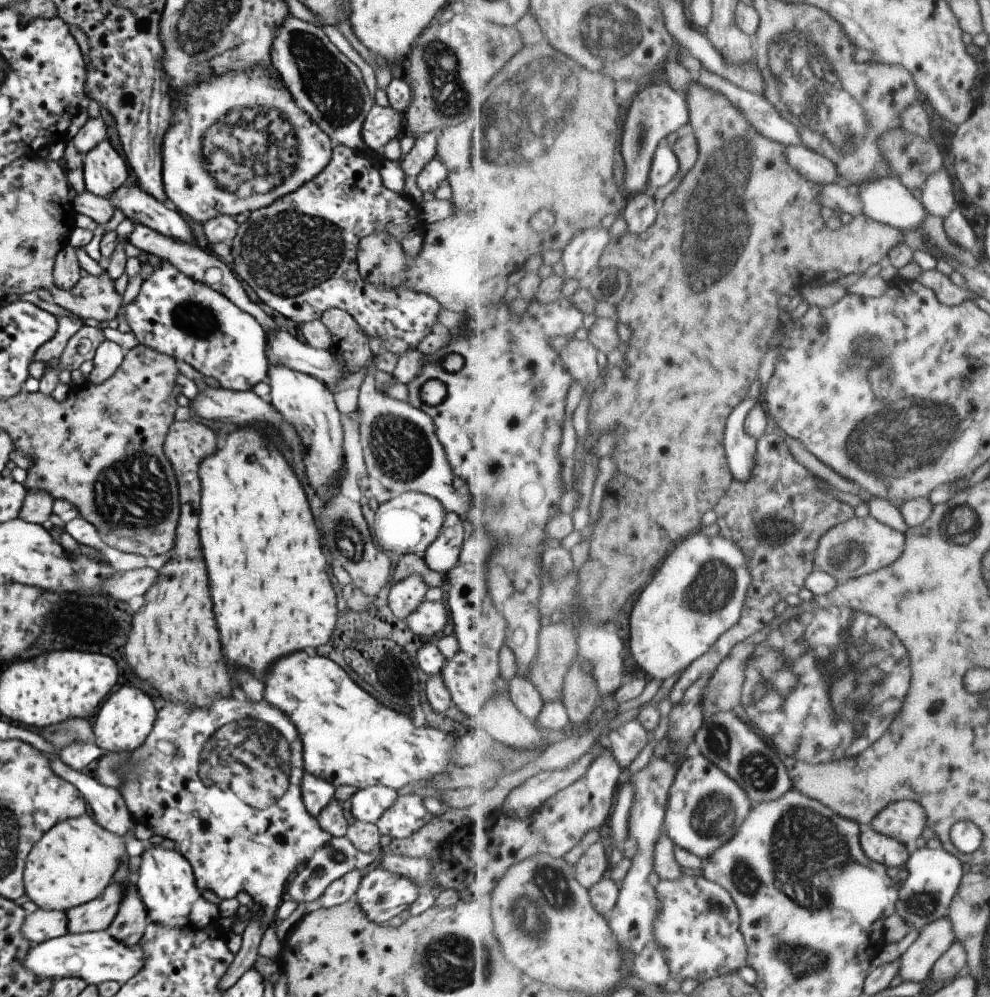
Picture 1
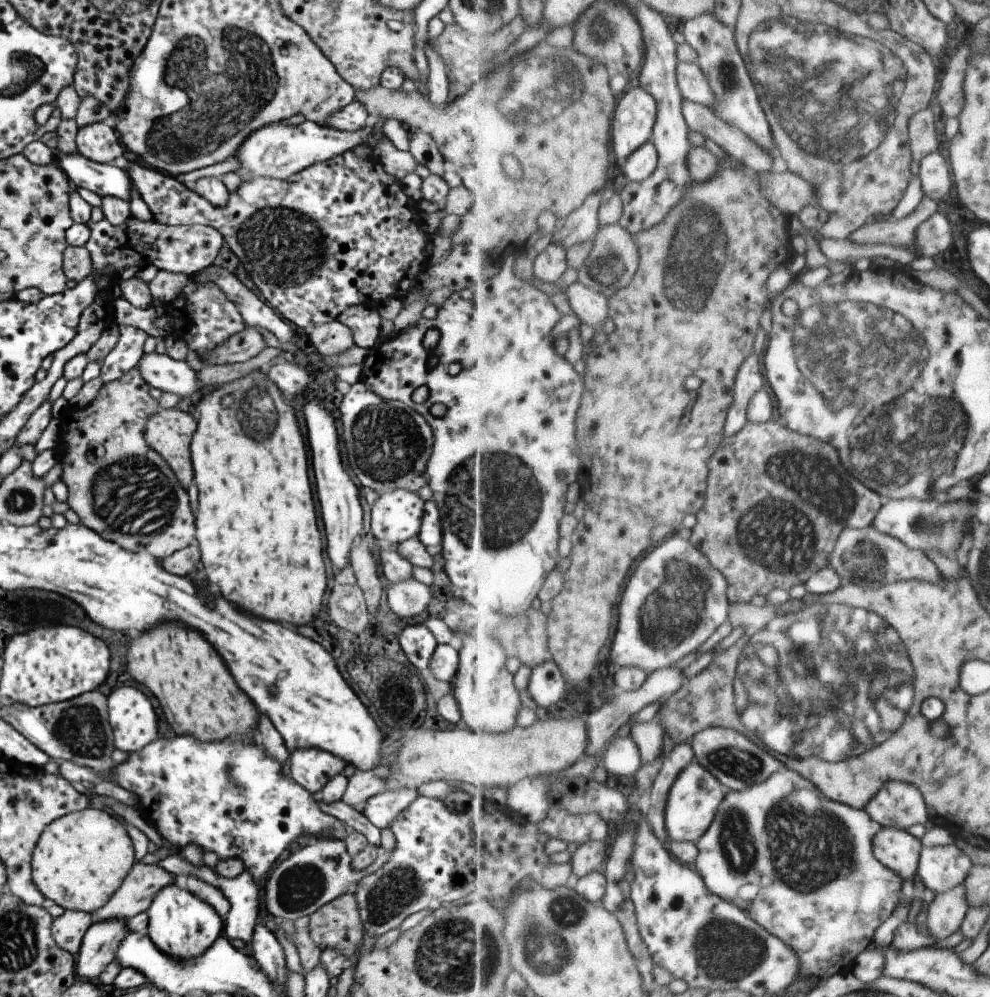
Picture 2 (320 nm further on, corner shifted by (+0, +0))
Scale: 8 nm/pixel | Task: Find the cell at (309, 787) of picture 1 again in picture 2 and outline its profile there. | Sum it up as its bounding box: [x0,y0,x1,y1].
[289,748,346,794]

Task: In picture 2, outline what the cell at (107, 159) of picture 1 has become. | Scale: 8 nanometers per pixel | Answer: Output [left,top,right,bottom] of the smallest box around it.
[74,121,122,163]

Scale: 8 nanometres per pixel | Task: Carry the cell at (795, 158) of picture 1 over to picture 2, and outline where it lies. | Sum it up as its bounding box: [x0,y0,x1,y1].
[682,99,775,174]

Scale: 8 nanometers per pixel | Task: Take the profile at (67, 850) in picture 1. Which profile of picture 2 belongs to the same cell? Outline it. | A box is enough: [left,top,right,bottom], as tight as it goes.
[30,807,134,913]

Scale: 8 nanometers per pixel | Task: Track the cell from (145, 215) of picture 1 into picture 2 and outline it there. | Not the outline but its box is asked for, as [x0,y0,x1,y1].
[54,150,133,202]

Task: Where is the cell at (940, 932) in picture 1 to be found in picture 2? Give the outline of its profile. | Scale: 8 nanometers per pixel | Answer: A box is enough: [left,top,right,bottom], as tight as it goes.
[927,884,970,938]

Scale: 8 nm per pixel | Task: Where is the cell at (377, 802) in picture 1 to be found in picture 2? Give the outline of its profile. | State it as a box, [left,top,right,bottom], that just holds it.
[362,788,416,830]

